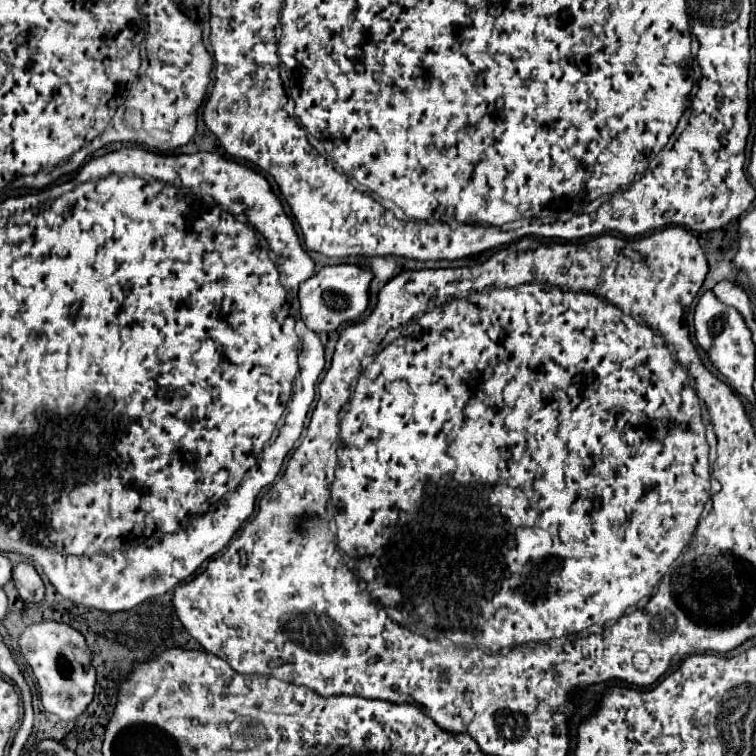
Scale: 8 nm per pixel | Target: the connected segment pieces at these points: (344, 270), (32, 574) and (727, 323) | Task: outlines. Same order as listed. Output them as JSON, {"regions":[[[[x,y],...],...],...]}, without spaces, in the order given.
{"regions":[[[[335,265],[323,267],[311,279],[301,283],[299,301],[301,301],[301,319],[315,333],[331,333],[341,327],[345,321],[357,321],[363,317],[369,305],[369,283],[373,275],[357,265]]],[[[19,563],[13,569],[13,583],[25,603],[41,603],[45,597],[45,585],[31,563]]],[[[705,291],[695,307],[695,337],[699,347],[707,353],[713,367],[727,379],[727,383],[749,403],[755,403],[753,379],[755,379],[755,347],[751,341],[751,333],[733,307],[717,301],[711,291]]]]}

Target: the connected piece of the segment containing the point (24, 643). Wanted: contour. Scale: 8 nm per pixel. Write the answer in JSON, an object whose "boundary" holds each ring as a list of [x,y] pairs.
{"boundary":[[[43,621],[23,631],[19,647],[33,667],[43,707],[63,721],[79,719],[95,695],[95,667],[91,665],[91,651],[85,645],[85,637],[65,623]]]}

